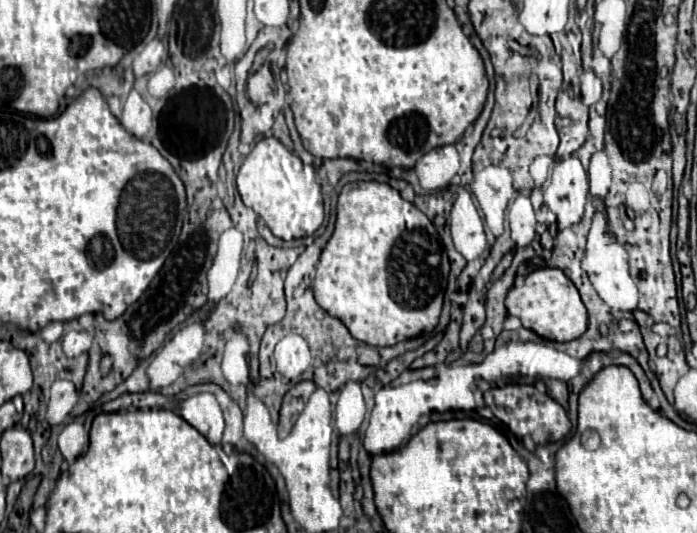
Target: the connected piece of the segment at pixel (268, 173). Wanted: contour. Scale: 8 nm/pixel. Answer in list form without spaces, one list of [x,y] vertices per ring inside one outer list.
[[[262,138],[246,156],[236,176],[242,202],[252,208],[274,236],[282,240],[294,240],[314,234],[324,220],[324,204],[320,184],[312,166],[304,166],[302,160],[290,152],[278,138]]]

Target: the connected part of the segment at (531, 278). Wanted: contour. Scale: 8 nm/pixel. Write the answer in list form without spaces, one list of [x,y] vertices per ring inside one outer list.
[[[536,268],[530,272],[522,286],[514,286],[508,292],[506,308],[508,314],[522,320],[524,328],[552,342],[570,342],[586,332],[586,306],[582,306],[576,286],[558,268]]]

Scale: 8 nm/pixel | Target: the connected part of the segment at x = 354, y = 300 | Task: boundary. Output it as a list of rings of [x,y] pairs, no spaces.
[[[380,182],[344,184],[336,206],[336,228],[322,250],[312,282],[316,302],[340,318],[350,334],[370,346],[392,346],[420,332],[432,332],[438,324],[446,282],[450,274],[448,254],[432,222],[394,188]]]

